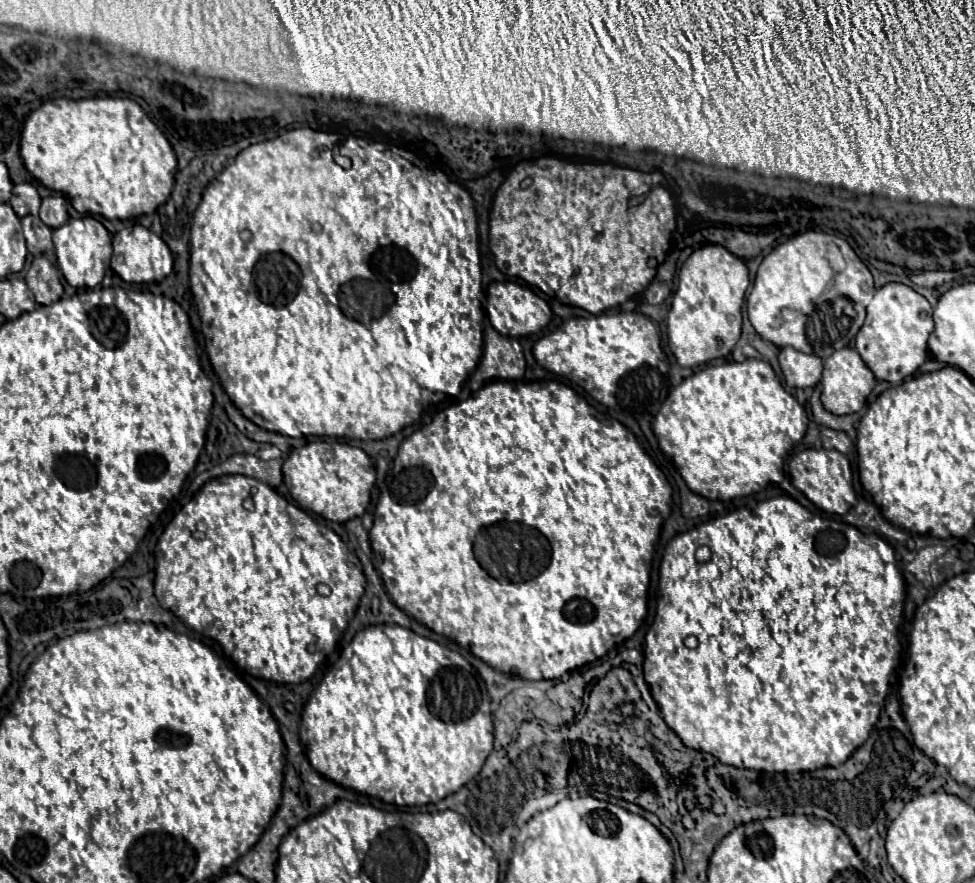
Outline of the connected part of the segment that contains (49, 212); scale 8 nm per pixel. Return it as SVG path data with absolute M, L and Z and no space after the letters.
M48 196L42 200L40 206L40 220L50 226L50 228L58 228L68 220L68 212L66 212L66 198L62 196Z

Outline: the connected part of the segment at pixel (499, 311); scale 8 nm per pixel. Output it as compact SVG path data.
M494 282L488 288L488 318L492 322L492 326L506 336L528 336L534 332L540 332L552 318L552 310L550 306L536 296L530 288L524 288L516 282Z

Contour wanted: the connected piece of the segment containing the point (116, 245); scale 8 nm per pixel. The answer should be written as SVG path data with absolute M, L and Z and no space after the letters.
M140 224L124 228L115 234L112 248L110 267L124 282L134 282L134 284L160 282L162 278L166 278L173 271L174 258L166 243Z

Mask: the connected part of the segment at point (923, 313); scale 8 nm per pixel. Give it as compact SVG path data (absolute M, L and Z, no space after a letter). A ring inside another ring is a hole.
M890 282L874 292L864 326L856 334L856 350L866 366L874 372L876 380L898 384L926 362L928 336L934 330L932 312L930 302L906 284Z

